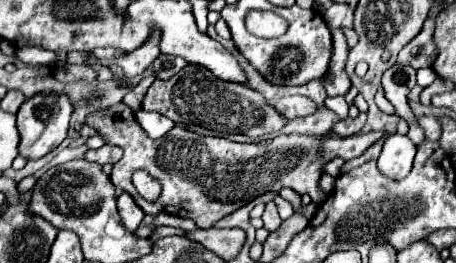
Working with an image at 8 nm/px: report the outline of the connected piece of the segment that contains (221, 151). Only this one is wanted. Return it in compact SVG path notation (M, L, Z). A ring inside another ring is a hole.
M119 103L87 115L85 121L93 127L105 143L123 147L123 157L118 161L110 174L111 181L117 189L127 191L135 203L147 213L157 215L161 211L189 217L199 227L213 227L219 219L243 207L251 199L267 193L281 191L283 187L295 189L297 193L309 193L313 203L321 205L325 193L319 189L319 177L323 173L325 159L341 157L345 161L355 159L365 153L375 141L385 139L387 133L361 133L351 137L309 137L309 135L277 135L259 143L233 143L223 137L203 137L195 135L189 129L175 125L167 135L151 141L139 121L135 121L133 109L125 103ZM143 169L161 185L161 195L157 201L147 201L135 189L131 175Z

